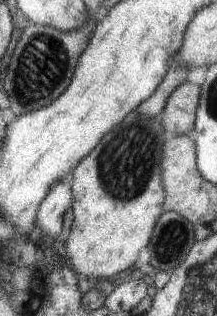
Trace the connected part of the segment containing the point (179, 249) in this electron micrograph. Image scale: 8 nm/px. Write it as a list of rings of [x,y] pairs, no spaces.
[[[176,211],[165,212],[154,229],[148,251],[155,271],[175,271],[197,243],[196,226]]]

